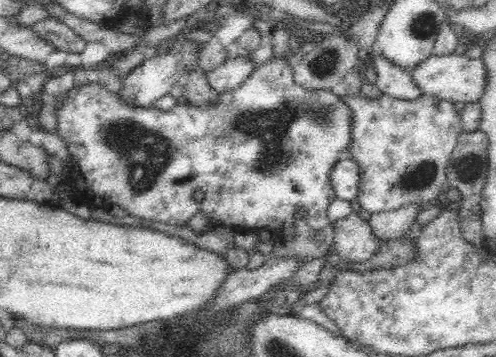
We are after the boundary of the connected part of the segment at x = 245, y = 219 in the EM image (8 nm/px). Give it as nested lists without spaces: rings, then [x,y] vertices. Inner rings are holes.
[[[279,55],[276,59],[271,58],[263,65],[258,65],[256,68],[237,86],[227,88],[223,91],[216,92],[216,96],[205,105],[191,102],[185,105],[175,104],[170,110],[160,110],[155,107],[149,109],[132,109],[128,105],[123,105],[120,99],[105,89],[99,83],[88,82],[85,85],[73,86],[65,95],[62,105],[55,108],[55,95],[49,95],[45,92],[44,86],[37,90],[39,101],[43,107],[50,108],[57,116],[57,133],[67,145],[70,159],[73,163],[71,173],[69,175],[69,192],[75,200],[85,203],[91,207],[101,207],[109,209],[114,206],[125,209],[127,213],[135,218],[158,221],[166,224],[182,226],[187,224],[189,219],[203,211],[213,226],[233,227],[259,227],[261,230],[277,229],[282,231],[286,239],[292,240],[295,238],[294,225],[295,217],[301,215],[305,219],[308,227],[319,231],[325,229],[330,223],[328,218],[329,204],[336,198],[335,188],[331,185],[331,171],[335,167],[335,163],[344,157],[347,152],[353,136],[353,108],[351,104],[347,104],[345,94],[338,89],[333,88],[307,88],[303,84],[295,82],[295,74],[293,67],[285,55]],[[196,190],[203,190],[204,197],[201,202],[193,198]]]

